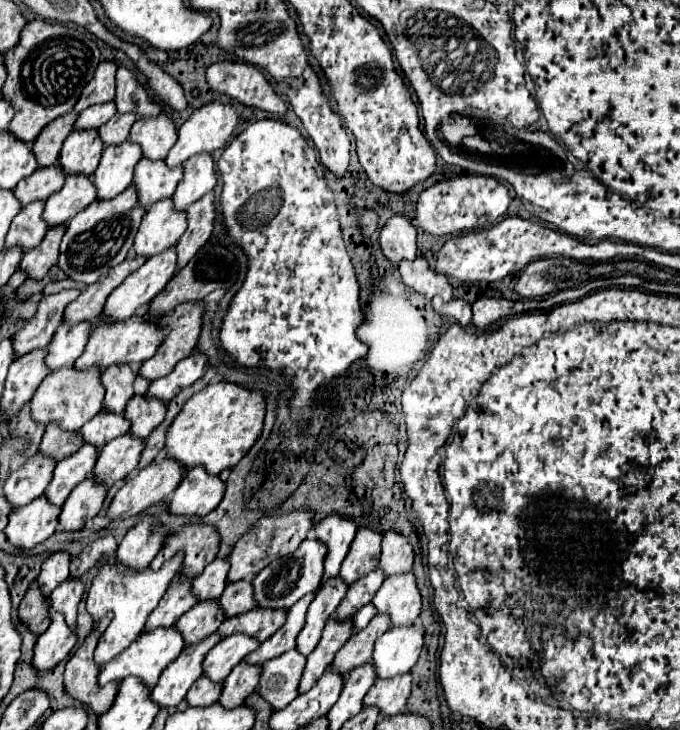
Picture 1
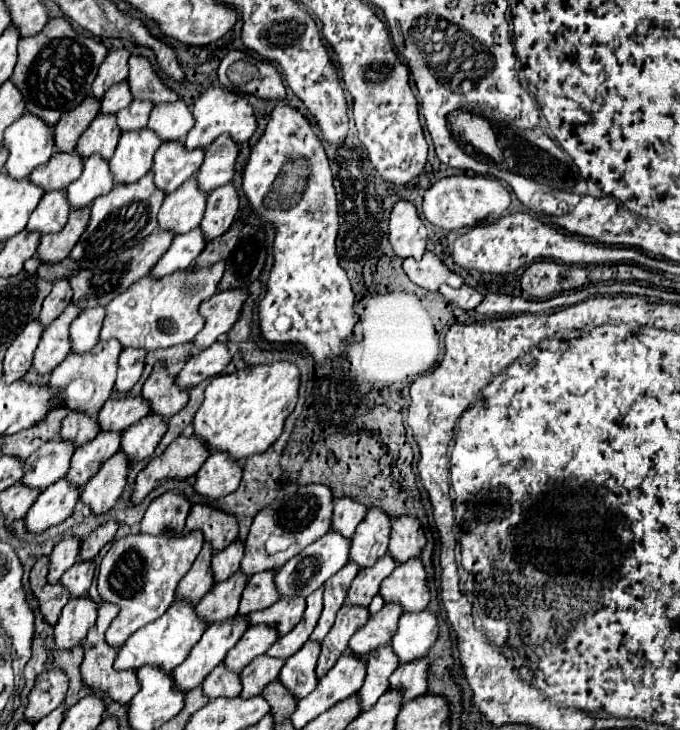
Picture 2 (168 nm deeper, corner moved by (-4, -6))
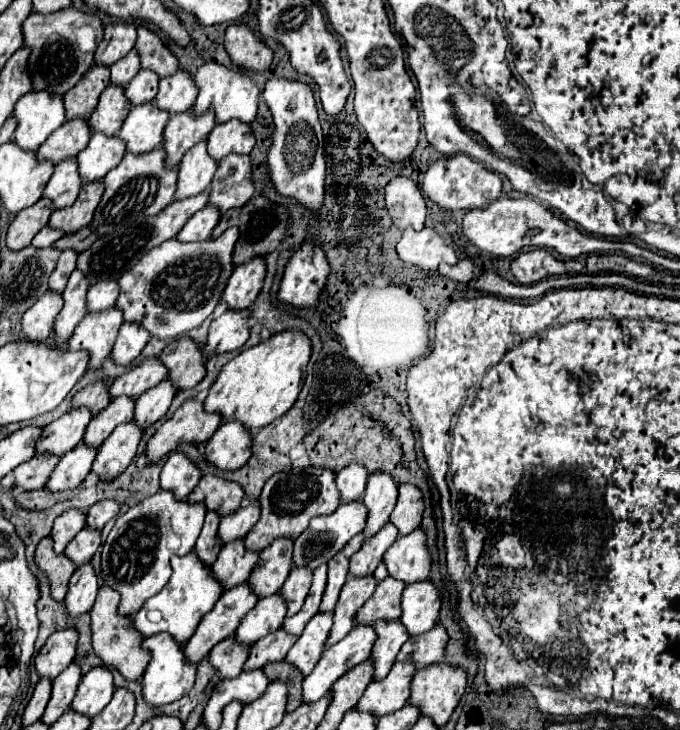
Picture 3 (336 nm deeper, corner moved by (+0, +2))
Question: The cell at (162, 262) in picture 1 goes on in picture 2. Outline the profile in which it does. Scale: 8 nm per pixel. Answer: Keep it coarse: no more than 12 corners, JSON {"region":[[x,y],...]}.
{"region":[[200,228],[174,236],[150,270],[160,280],[186,270],[204,250]]}

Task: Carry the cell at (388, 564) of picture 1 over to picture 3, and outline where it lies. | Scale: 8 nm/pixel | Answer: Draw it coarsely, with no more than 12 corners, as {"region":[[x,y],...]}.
{"region":[[400,484],[390,522],[400,536],[420,526],[424,500],[414,484]]}

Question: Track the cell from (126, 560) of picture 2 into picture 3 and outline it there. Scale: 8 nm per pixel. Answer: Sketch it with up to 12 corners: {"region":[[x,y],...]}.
{"region":[[158,490],[116,518],[104,582],[136,614],[204,524],[202,502]]}

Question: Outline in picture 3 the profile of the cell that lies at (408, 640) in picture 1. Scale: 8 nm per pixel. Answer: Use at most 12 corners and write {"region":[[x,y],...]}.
{"region":[[432,580],[408,584],[400,622],[410,636],[436,624],[442,592]]}

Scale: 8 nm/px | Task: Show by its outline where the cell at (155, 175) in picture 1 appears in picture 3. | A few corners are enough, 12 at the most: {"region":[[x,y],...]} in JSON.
{"region":[[208,108],[172,114],[164,130],[168,166],[216,126]]}

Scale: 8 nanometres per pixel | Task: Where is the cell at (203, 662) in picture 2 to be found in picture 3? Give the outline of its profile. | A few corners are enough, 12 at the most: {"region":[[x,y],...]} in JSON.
{"region":[[248,582],[226,590],[186,642],[198,664],[234,634],[258,598]]}

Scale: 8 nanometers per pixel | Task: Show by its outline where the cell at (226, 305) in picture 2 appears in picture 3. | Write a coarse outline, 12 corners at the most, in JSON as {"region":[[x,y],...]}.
{"region":[[262,256],[234,268],[222,300],[236,310],[254,304],[266,276]]}

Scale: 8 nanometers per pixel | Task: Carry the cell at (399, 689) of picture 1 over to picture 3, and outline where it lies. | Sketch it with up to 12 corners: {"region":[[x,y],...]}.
{"region":[[438,622],[410,636],[398,660],[416,660],[416,668],[440,662],[448,644]]}

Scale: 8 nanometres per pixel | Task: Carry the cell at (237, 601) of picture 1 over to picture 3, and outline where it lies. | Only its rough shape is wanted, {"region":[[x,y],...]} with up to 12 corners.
{"region":[[292,536],[260,552],[248,578],[258,598],[282,588],[292,570]]}

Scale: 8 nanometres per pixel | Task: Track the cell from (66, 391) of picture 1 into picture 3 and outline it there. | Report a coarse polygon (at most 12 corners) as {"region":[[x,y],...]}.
{"region":[[112,306],[76,326],[68,350],[88,350],[100,368],[124,322]]}

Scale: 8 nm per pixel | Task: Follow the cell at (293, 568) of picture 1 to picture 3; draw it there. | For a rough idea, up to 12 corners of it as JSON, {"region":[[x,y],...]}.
{"region":[[362,500],[312,518],[294,564],[318,568],[364,530]]}

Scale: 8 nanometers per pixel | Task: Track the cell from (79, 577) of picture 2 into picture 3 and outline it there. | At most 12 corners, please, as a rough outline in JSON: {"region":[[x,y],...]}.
{"region":[[84,528],[70,540],[66,554],[76,566],[92,560],[100,530]]}

